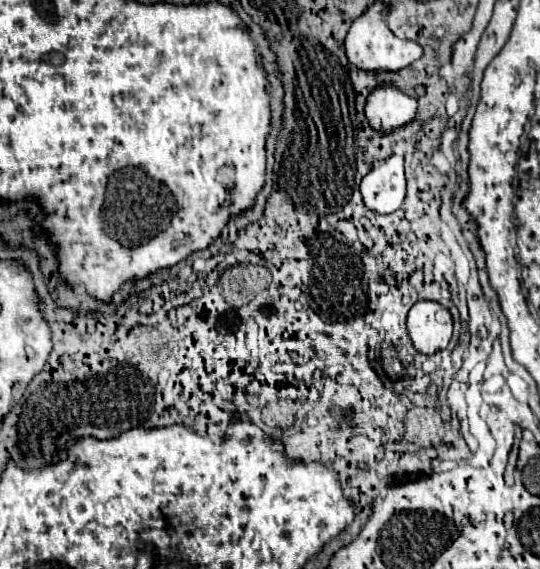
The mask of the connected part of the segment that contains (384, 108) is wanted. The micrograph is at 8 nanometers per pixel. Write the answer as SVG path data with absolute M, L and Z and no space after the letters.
M380 84L368 96L364 112L372 128L390 132L392 128L404 126L416 118L416 100L390 84Z

